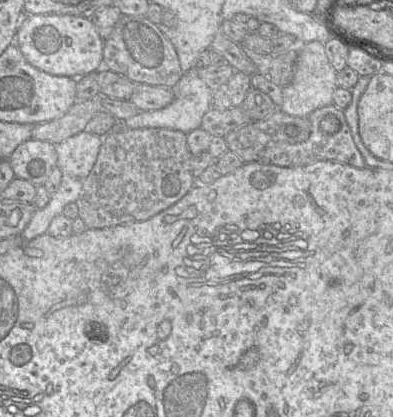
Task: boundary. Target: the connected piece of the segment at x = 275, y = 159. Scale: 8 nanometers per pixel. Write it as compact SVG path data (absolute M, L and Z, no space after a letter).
M330 104L307 116L310 122L309 137L300 143L275 142L260 152L256 162L282 167L301 166L319 162L337 162L356 168L364 168L365 160L356 147L344 110Z

